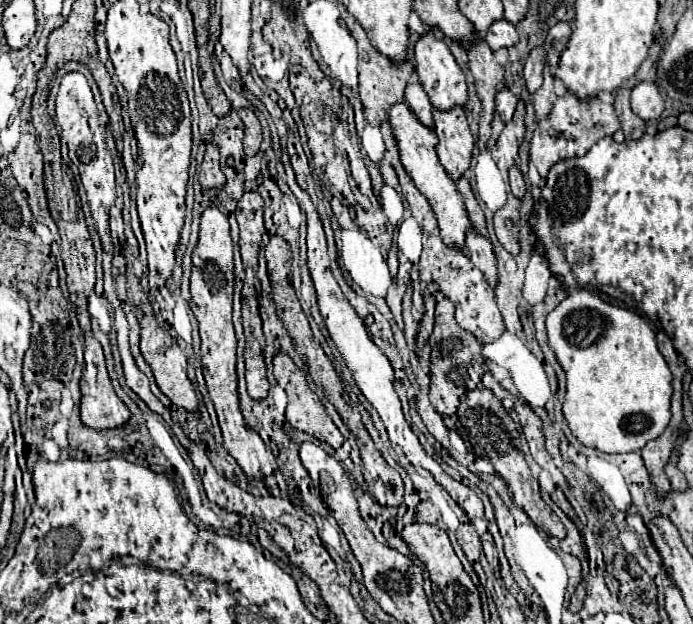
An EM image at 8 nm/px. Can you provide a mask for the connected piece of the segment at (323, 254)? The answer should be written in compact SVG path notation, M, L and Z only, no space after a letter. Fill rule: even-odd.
M245 69L245 73L243 73L243 81L245 81L247 89L249 89L255 97L259 97L259 99L263 101L263 105L267 107L267 111L271 113L271 117L273 117L275 123L277 123L279 137L281 137L281 149L283 149L283 157L281 157L281 161L283 161L285 171L287 171L287 183L289 183L289 189L291 189L291 191L295 193L295 197L299 199L301 207L305 209L307 219L307 265L309 265L309 273L311 273L311 279L313 279L313 285L315 285L315 291L317 291L319 311L321 311L321 317L323 317L325 325L327 325L329 337L331 337L333 343L337 345L337 351L343 355L347 367L351 369L357 387L359 387L361 393L369 399L369 403L377 409L377 413L379 413L383 425L387 427L389 441L395 443L395 435L399 435L399 437L403 437L403 441L401 441L403 445L419 445L417 435L415 435L415 433L411 431L411 427L405 423L403 411L399 409L399 407L401 407L401 399L399 399L399 395L397 395L397 391L395 391L395 375L393 375L393 367L391 367L389 359L387 359L387 357L383 355L383 351L371 341L371 337L369 337L367 331L365 331L363 321L357 317L355 309L349 305L349 301L347 301L345 295L341 293L341 287L337 285L337 281L335 281L333 275L331 275L331 269L329 269L329 257L327 257L327 241L325 241L325 231L323 231L321 219L319 219L317 209L315 209L315 205L311 203L309 195L297 185L297 181L295 181L295 173L293 173L291 163L289 163L289 155L287 155L287 151L285 151L285 139L283 139L283 137L285 137L285 135L283 135L283 133L285 133L285 121L283 121L283 117L281 117L281 109L279 109L277 103L271 101L271 97L269 97L265 91L261 91L261 89L257 87L257 83L251 79L251 75L249 75L247 69Z

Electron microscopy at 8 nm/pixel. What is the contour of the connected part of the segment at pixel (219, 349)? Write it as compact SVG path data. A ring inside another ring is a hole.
M209 207L201 215L201 231L199 243L193 253L193 275L191 275L191 311L199 321L199 335L201 335L201 359L205 369L205 381L209 389L209 397L215 405L219 425L223 431L223 447L239 467L245 471L247 477L263 479L269 477L277 469L277 461L271 449L263 443L259 433L249 429L245 423L241 409L239 409L239 395L237 395L237 371L235 371L235 351L237 339L231 323L233 311L233 241L229 235L229 221L217 209Z

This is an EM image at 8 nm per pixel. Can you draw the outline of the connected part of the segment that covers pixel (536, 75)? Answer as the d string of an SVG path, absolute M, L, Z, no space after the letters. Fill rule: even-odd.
M535 47L529 53L529 57L525 61L525 69L523 69L523 79L525 79L529 93L535 93L541 87L543 67L545 67L545 51L543 51L543 47Z

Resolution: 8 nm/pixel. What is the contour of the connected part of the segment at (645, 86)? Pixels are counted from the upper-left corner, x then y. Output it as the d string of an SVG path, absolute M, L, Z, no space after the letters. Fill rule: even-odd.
M639 83L631 91L631 109L635 115L639 115L643 121L659 119L663 113L663 99L659 95L659 89L655 83Z

